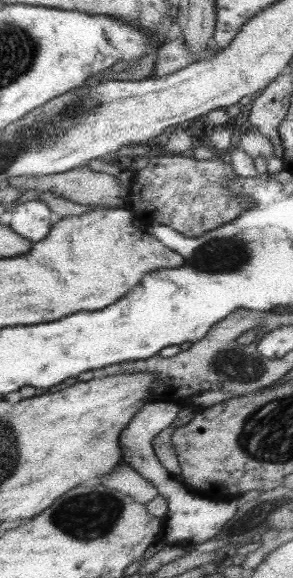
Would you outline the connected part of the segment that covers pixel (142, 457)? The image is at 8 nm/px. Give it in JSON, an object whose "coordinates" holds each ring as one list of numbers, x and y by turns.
{"coordinates":[[180,401,143,403,135,411,127,427,121,430,118,443,123,463,139,473,143,479,147,479,157,489,157,494,167,501,167,512,163,517,160,540,164,540,163,542,169,546,183,545,191,548,194,544,201,544,219,533,221,527,235,514,237,502,235,500,221,502,197,496,184,487,178,479,172,477,157,460,152,448,153,437,171,424,177,412,181,410,181,404]]}

